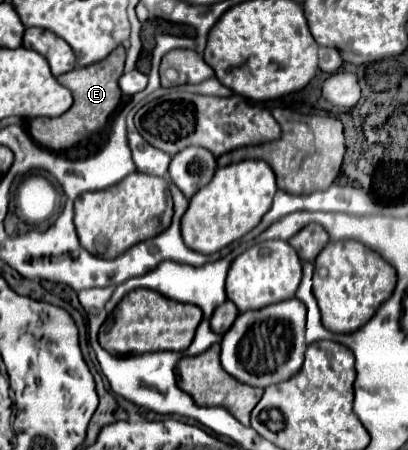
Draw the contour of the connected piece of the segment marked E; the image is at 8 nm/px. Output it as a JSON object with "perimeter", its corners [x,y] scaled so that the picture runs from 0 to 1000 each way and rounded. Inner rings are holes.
{"perimeter":[[[289,102],[284,111],[275,111],[275,120],[265,120],[265,129],[230,138],[211,151],[181,151],[181,156],[152,164],[142,173],[142,182],[176,204],[176,213],[181,213],[176,240],[142,262],[83,262],[83,267],[74,267],[74,276],[69,276],[74,302],[98,324],[137,338],[137,333],[157,333],[157,329],[181,324],[221,293],[250,289],[260,280],[270,253],[284,244],[294,213],[299,213],[299,204],[289,196],[289,173],[299,169],[299,156],[304,156],[304,129],[309,129],[304,102]]]}

